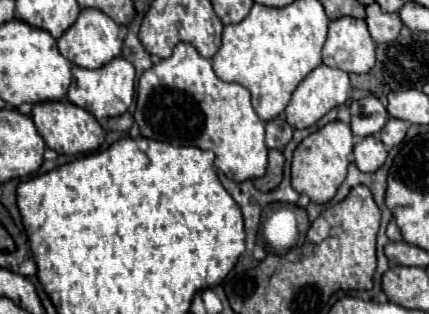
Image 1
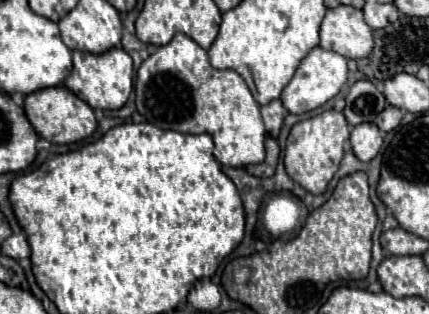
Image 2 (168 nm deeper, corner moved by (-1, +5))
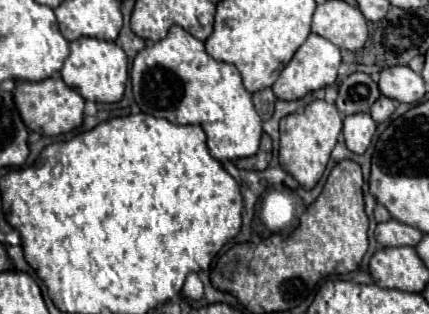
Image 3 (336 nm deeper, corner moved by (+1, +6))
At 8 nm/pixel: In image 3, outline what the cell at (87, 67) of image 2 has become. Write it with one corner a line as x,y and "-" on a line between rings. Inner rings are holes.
80,37
70,43
70,55
60,69
64,83
76,89
84,99
98,103
116,103
124,95
128,81
128,61
126,53
114,41
100,41
94,37

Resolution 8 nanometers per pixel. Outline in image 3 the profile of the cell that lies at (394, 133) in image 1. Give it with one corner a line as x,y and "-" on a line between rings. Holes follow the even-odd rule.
380,97
380,99
372,105
370,115
372,115
372,119
374,119
376,123
382,123
382,121
386,121
386,119
394,113
394,109
396,109
396,105
394,105
394,101
392,101
390,97

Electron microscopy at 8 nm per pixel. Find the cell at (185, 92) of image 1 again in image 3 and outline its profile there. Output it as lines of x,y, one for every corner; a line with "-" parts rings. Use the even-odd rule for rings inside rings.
174,25
164,39
144,47
134,57
130,81
134,101
142,113
164,117
178,125
200,125
214,159
234,161
258,151
262,119
254,109
252,95
242,85
238,69
230,63
212,59
204,51
204,43
192,37
186,29

